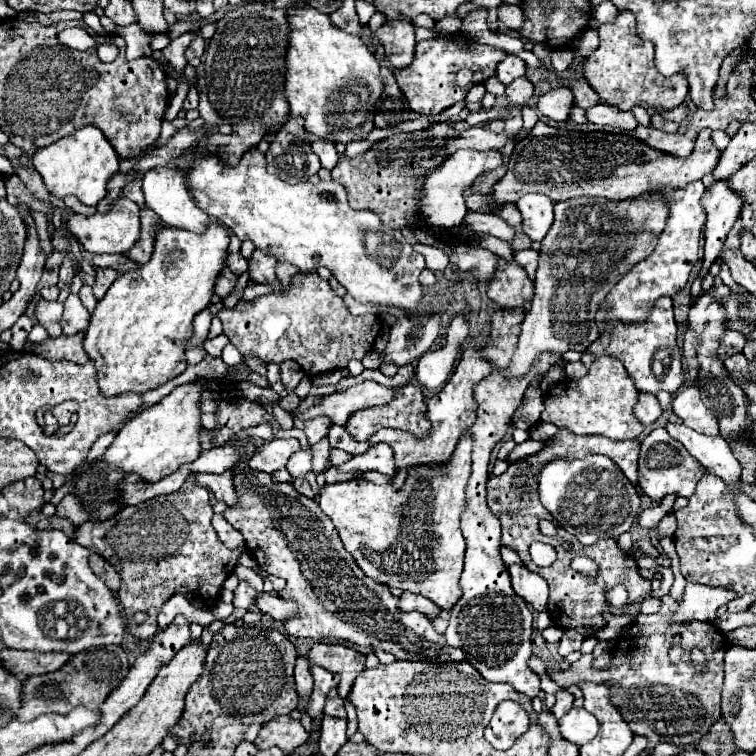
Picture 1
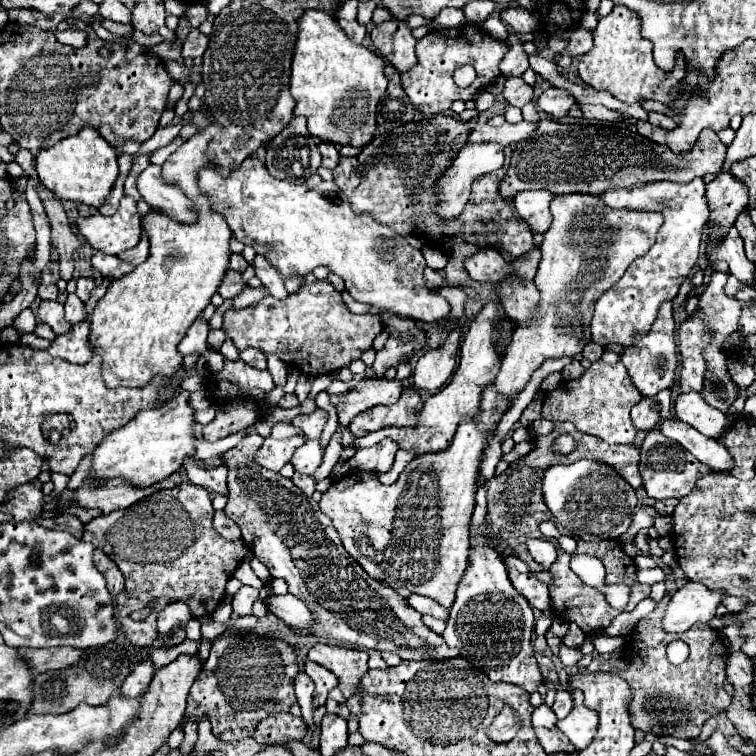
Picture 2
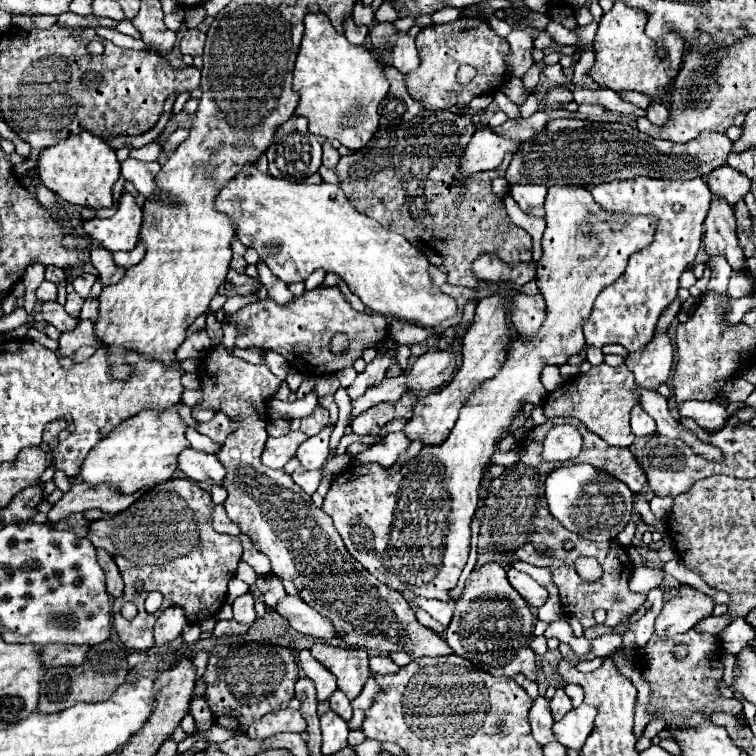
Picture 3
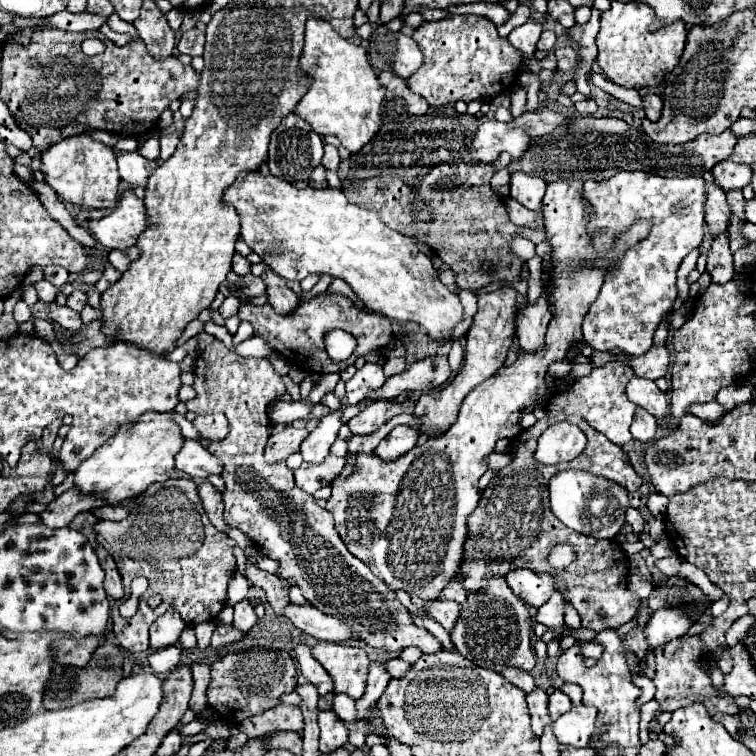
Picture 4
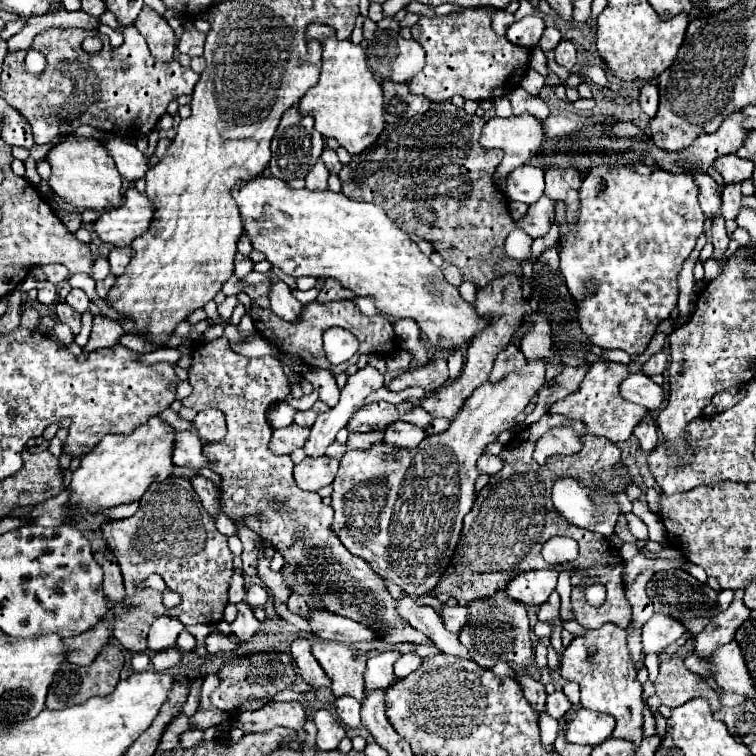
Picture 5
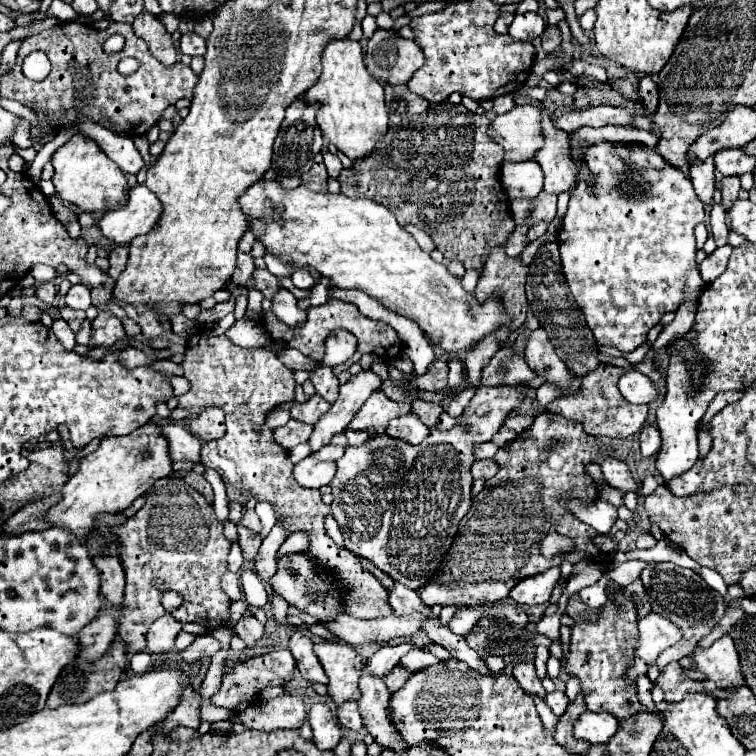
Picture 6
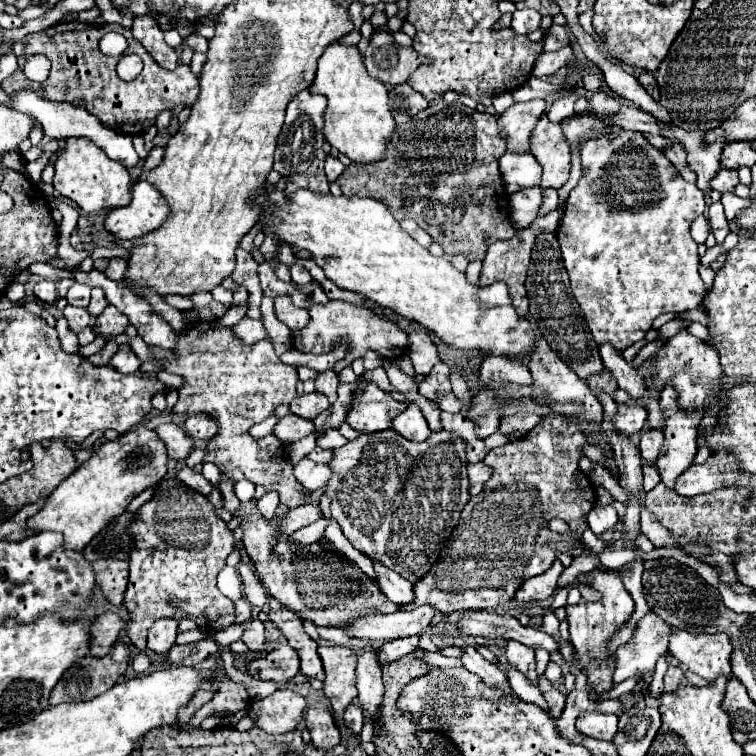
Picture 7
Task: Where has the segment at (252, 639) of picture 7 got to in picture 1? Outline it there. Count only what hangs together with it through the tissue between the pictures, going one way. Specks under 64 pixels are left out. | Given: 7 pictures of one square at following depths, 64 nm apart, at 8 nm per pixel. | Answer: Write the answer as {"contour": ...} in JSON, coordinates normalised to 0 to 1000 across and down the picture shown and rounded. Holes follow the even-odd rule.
{"contour":[[[317,767],[315,778],[310,780],[310,802],[328,807],[328,802],[336,796],[336,791],[339,791],[339,780],[331,778],[323,767]]]}

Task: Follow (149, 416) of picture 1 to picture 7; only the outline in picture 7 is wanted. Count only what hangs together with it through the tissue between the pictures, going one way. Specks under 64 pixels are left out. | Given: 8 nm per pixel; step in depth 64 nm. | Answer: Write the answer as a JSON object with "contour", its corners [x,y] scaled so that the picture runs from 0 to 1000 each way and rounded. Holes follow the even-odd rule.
{"contour":[[[183,561],[153,582],[130,590],[119,608],[103,616],[101,624],[66,653],[58,675],[37,688],[37,698],[77,701],[85,706],[85,725],[106,730],[148,685],[167,675],[177,656],[206,643],[220,630],[220,611],[217,585],[204,569]]]}

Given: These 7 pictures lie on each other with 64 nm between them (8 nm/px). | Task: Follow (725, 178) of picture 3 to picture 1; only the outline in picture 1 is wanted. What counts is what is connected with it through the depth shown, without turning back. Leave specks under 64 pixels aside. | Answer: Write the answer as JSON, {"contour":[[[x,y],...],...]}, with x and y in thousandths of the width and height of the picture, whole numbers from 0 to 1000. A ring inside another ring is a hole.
{"contour":[[[952,238],[944,241],[939,249],[934,249],[934,254],[929,257],[929,275],[934,275],[934,296],[931,296],[934,320],[931,320],[926,368],[931,368],[939,352],[950,344],[960,310],[979,283],[981,262],[966,251],[960,238]]]}

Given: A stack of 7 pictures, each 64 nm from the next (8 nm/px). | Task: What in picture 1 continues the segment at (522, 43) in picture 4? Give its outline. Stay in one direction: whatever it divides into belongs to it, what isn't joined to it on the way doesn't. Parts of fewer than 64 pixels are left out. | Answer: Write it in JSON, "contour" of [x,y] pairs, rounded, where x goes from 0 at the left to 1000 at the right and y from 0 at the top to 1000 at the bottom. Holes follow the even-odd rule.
{"contour":[[[672,71],[669,79],[664,79],[659,85],[659,90],[656,90],[656,103],[667,114],[672,114],[677,106],[683,106],[683,103],[688,103],[693,98],[696,98],[696,85],[685,74],[680,74],[680,71]]]}

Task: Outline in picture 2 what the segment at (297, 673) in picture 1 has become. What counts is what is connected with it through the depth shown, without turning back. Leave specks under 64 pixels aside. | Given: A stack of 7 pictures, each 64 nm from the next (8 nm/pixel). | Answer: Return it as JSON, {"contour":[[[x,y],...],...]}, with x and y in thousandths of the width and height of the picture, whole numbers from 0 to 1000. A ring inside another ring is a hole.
{"contour":[[[397,886],[392,892],[389,905],[392,905],[392,923],[394,923],[394,931],[399,937],[399,952],[410,960],[410,968],[418,968],[418,960],[413,955],[413,942],[415,942],[415,937],[413,937],[413,915],[415,915],[415,902],[413,902],[413,897],[402,886]]]}

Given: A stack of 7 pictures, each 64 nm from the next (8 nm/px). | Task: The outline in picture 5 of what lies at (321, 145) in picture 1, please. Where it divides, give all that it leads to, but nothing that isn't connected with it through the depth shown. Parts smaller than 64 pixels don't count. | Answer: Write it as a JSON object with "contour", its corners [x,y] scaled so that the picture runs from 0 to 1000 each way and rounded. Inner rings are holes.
{"contour":[[[429,196],[429,201],[426,201],[426,212],[429,212],[429,217],[431,217],[431,222],[437,225],[437,230],[447,230],[450,225],[452,225],[452,217],[450,217],[450,212],[447,212],[447,206],[444,206],[444,201],[439,198],[439,196]]]}

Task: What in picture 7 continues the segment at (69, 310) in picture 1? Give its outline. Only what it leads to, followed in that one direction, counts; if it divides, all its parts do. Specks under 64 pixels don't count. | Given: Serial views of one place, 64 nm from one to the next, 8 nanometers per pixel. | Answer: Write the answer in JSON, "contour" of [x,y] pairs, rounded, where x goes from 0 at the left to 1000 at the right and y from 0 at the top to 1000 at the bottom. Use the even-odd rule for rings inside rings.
{"contour":[[[98,376],[90,389],[87,389],[87,397],[93,405],[106,405],[106,407],[114,407],[116,399],[119,399],[119,378],[114,376]]]}

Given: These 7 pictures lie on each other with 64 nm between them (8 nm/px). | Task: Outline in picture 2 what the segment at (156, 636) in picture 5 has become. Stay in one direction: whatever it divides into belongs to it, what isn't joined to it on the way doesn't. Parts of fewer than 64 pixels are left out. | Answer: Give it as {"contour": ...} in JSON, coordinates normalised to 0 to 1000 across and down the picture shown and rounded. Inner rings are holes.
{"contour":[[[241,794],[225,796],[209,812],[209,836],[212,836],[212,841],[222,841],[233,825],[249,823],[249,820],[262,820],[262,817],[251,810],[251,804],[246,802],[246,796],[241,796]]]}

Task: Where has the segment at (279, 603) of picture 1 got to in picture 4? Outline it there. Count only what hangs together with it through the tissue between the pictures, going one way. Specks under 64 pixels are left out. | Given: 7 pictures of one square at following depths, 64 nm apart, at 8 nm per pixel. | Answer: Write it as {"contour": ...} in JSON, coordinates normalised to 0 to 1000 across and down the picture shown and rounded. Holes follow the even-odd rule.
{"contour":[[[381,799],[376,804],[376,815],[402,839],[415,841],[418,847],[426,849],[460,849],[466,847],[466,833],[452,825],[450,820],[444,820],[442,815],[431,815],[426,812],[421,804],[402,799]]]}

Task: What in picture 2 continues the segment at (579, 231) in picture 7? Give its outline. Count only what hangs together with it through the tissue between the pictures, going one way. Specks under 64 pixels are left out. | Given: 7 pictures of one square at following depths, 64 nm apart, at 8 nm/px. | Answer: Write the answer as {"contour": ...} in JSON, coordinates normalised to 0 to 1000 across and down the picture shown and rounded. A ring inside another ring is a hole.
{"contour":[[[929,235],[915,238],[913,243],[894,241],[865,241],[841,246],[836,251],[804,251],[794,259],[807,275],[831,275],[831,278],[870,278],[878,286],[878,296],[870,307],[868,323],[860,333],[833,349],[823,370],[812,381],[799,386],[788,399],[783,421],[783,450],[791,455],[823,455],[833,458],[839,452],[839,439],[857,439],[870,407],[878,397],[892,397],[905,368],[913,362],[923,344],[929,304],[937,294],[937,270],[931,262]]]}

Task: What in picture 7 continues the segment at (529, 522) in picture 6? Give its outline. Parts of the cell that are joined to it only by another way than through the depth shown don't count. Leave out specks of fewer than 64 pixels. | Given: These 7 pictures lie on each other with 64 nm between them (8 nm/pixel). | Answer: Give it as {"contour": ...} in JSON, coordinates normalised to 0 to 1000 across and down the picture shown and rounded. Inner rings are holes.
{"contour":[[[728,548],[728,550],[717,550],[709,566],[701,569],[693,579],[685,579],[661,593],[653,593],[640,608],[646,616],[653,619],[653,627],[640,640],[640,648],[632,656],[622,659],[622,664],[611,675],[606,696],[601,698],[590,720],[590,728],[585,730],[585,743],[579,741],[569,751],[569,757],[556,770],[548,772],[550,794],[534,804],[545,807],[550,802],[569,799],[593,812],[601,807],[614,810],[614,807],[653,804],[661,796],[677,794],[680,783],[688,778],[693,767],[698,767],[701,762],[717,759],[717,733],[725,733],[717,728],[735,728],[735,735],[738,735],[743,730],[754,730],[754,725],[767,722],[770,720],[767,709],[778,698],[772,683],[775,677],[780,677],[780,672],[788,664],[786,643],[765,616],[770,593],[778,587],[783,585],[775,582],[775,577],[770,577],[770,566],[765,566],[759,556],[749,550]],[[730,685],[746,688],[762,712],[728,704],[728,720],[725,720],[725,690]]]}

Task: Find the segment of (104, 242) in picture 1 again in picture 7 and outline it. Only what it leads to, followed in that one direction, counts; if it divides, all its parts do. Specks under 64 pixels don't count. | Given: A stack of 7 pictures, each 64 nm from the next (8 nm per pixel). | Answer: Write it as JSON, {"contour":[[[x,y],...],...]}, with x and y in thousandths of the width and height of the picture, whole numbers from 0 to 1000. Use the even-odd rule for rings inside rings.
{"contour":[[[183,238],[175,246],[172,270],[143,280],[138,304],[156,317],[177,317],[206,304],[222,288],[222,283],[225,275],[214,257],[193,238]]]}

